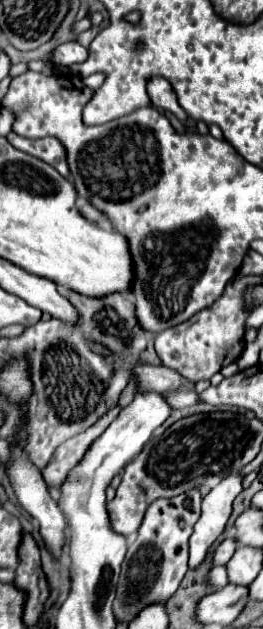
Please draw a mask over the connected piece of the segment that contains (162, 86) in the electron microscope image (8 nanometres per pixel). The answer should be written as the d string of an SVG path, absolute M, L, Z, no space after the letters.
M161 76L149 78L149 80L147 80L147 94L149 94L149 100L151 100L151 104L153 104L155 108L159 108L159 110L169 110L169 112L173 112L181 122L187 122L189 116L187 116L187 112L179 106L175 92L173 92L171 84L169 84L165 78L161 78Z

